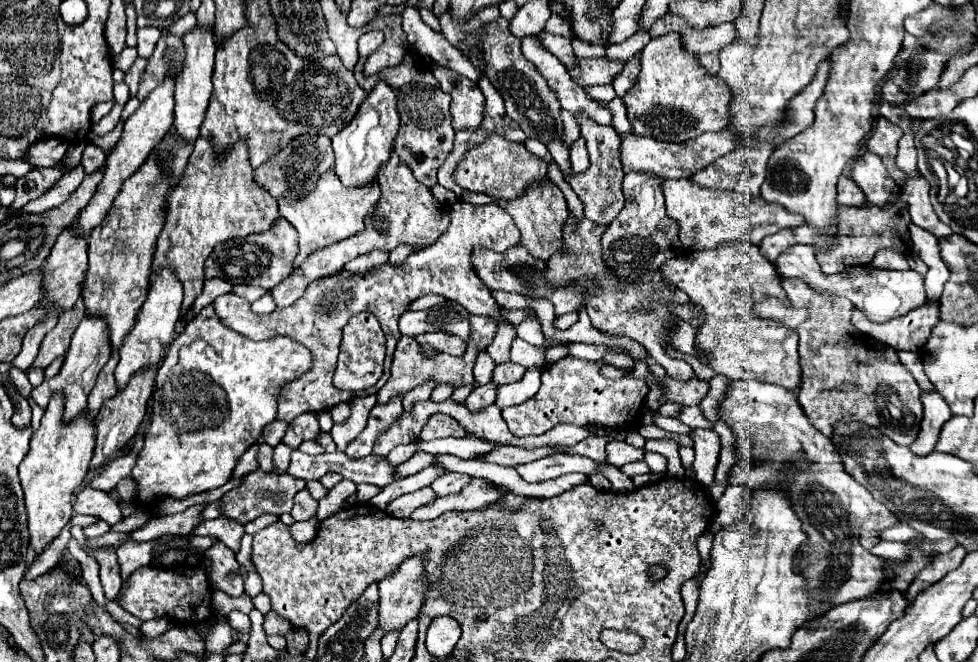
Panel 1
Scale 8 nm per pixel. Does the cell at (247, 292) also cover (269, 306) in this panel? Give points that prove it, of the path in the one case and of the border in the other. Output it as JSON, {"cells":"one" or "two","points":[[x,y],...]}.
{"cells":"two","points":[[250,303],[256,302],[257,300],[259,300],[259,298],[262,298],[266,293],[269,292]]}

